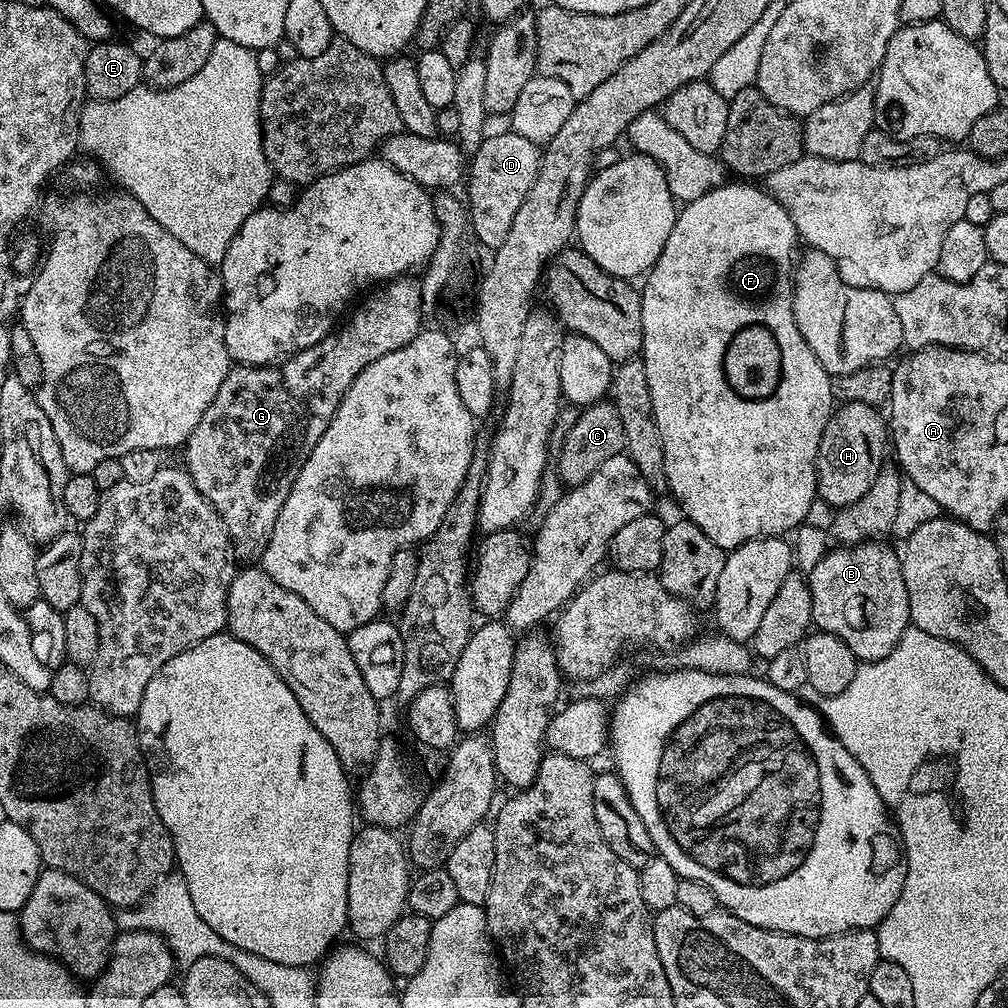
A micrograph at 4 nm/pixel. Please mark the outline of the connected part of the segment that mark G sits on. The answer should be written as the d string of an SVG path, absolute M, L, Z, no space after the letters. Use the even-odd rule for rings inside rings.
M412 278L389 280L379 290L373 291L373 296L353 314L349 324L341 323L326 338L289 359L283 365L284 376L276 366L236 364L229 368L226 382L222 382L218 394L214 394L214 402L210 402L206 414L202 414L202 422L194 426L190 438L182 446L182 464L188 477L220 515L241 561L256 562L263 557L270 534L274 534L274 522L278 522L282 502L286 502L306 458L314 446L318 446L318 438L326 434L326 426L330 426L354 378L358 378L370 362L378 362L382 354L406 346L421 332L420 312L424 304L420 284L408 279Z

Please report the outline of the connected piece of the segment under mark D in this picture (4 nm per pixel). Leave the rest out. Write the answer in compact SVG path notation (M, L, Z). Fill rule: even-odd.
M505 130L497 136L485 135L478 152L470 158L466 170L467 215L470 217L471 235L477 236L488 250L494 250L506 242L506 234L510 234L510 225L514 222L514 214L518 214L518 206L522 206L522 198L534 186L534 178L540 169L541 149L530 138L522 138L514 131Z

